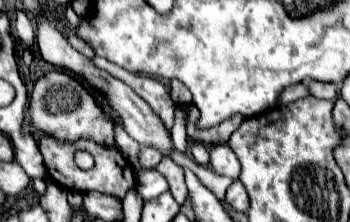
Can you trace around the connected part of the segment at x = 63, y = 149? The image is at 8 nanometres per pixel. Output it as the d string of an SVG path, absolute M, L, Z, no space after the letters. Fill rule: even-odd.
M41 134L39 138L39 150L43 154L43 162L47 168L47 174L53 182L57 182L59 186L67 188L67 190L77 190L77 192L87 192L87 190L97 190L101 194L109 194L117 200L123 200L127 190L131 186L135 186L135 172L131 168L131 164L127 162L127 158L117 150L117 148L109 148L109 146L101 146L93 140L73 140L73 142L63 142L57 140L55 136L49 134ZM75 150L87 150L93 154L95 158L95 166L91 170L81 170L75 160L73 154Z

